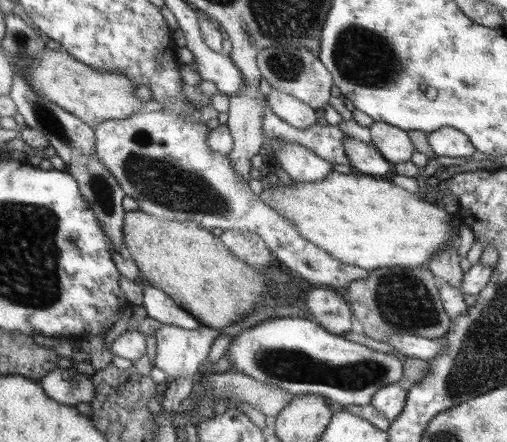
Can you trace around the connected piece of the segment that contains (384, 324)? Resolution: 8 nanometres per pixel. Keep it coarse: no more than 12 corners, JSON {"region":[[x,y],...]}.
{"region":[[426,267],[371,271],[344,290],[363,334],[438,339],[452,318]]}

